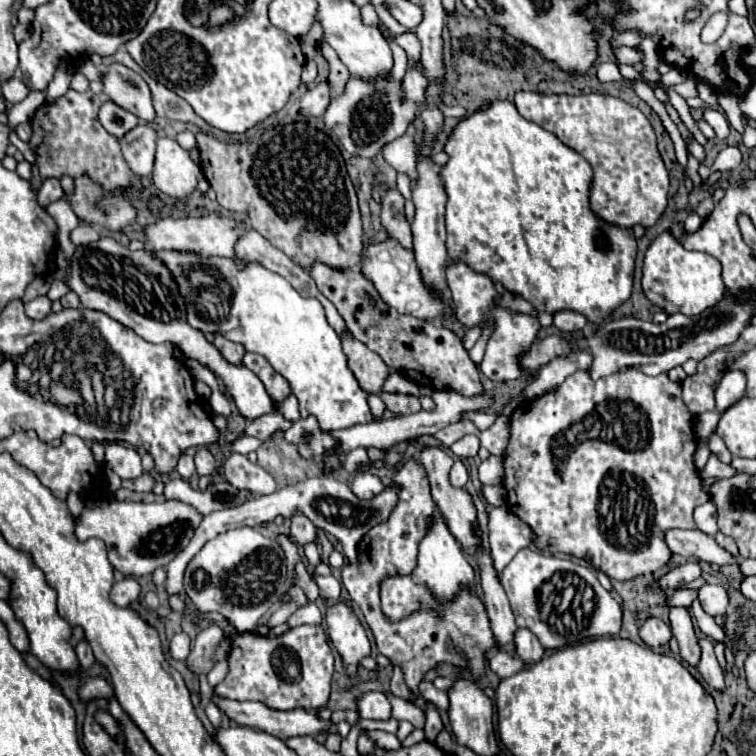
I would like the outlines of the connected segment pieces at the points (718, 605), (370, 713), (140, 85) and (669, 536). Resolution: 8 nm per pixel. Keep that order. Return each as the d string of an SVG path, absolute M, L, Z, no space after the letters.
M704 585L704 587L700 587L698 601L702 603L702 609L708 615L712 615L712 617L722 615L722 613L726 613L726 607L728 607L728 591L720 585Z
M372 691L360 697L358 703L358 713L364 719L376 719L376 721L386 721L392 717L392 705L384 693Z
M112 63L104 73L104 91L116 105L134 113L142 121L150 123L156 119L150 89L146 81L132 69Z
M672 529L666 533L666 543L674 555L684 557L696 557L700 561L706 561L710 565L738 565L738 557L720 547L712 535L706 535L700 529L682 531Z

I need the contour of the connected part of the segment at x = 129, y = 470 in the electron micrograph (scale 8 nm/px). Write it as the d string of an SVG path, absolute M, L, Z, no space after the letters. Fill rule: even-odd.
M108 443L106 445L106 467L110 467L114 473L120 475L120 479L136 479L140 477L142 465L140 455L134 447L126 447L122 443Z

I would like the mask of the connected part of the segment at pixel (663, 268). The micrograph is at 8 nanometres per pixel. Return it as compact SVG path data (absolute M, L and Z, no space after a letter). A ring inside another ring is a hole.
M662 233L650 243L642 267L642 289L646 299L652 305L664 309L668 315L680 311L690 317L700 315L708 307L714 307L718 301L724 299L726 293L720 275L720 263L712 255L686 251L670 233Z

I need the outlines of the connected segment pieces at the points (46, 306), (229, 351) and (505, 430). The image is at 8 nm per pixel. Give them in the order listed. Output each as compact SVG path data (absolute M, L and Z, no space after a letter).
M36 297L36 299L28 301L24 307L26 307L26 315L30 319L44 319L50 313L52 301L48 297Z
M220 333L214 335L214 345L218 347L218 351L224 355L224 359L228 359L234 365L242 363L242 355L246 353L246 349L240 343L232 343L228 339L224 339Z
M504 415L498 417L490 429L480 433L482 447L486 447L496 457L504 455L504 451L508 447L508 439L510 439L510 419Z

